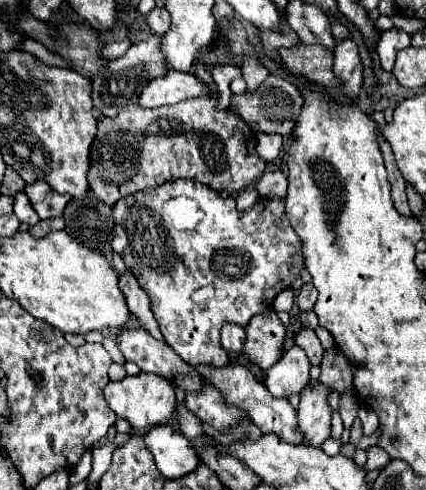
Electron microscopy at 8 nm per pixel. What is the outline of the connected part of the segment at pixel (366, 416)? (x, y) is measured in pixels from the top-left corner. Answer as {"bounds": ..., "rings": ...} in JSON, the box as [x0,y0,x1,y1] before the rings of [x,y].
{"bounds":[359,408,379,436],"rings":[[[363,408],[359,416],[361,416],[361,424],[363,424],[363,434],[365,436],[373,436],[375,430],[377,430],[377,426],[379,426],[377,414],[373,410],[369,410],[369,408]]]}

